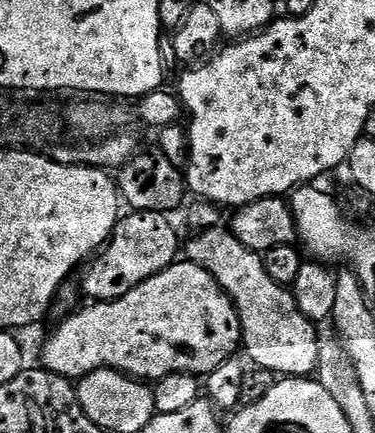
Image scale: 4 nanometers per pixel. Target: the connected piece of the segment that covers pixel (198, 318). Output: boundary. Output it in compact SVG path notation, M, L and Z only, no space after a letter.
M176 261L168 269L164 269L160 273L156 273L156 277L152 277L148 281L144 281L140 285L136 285L136 289L132 289L132 293L124 293L124 297L113 299L107 303L94 303L86 305L83 311L78 311L75 315L70 315L50 336L46 339L46 344L42 347L42 363L41 366L47 371L51 371L54 375L59 375L71 381L82 379L88 373L93 371L120 371L124 375L129 375L131 379L139 381L157 381L168 377L169 375L192 375L195 377L205 377L209 375L212 369L216 369L226 359L231 358L239 350L242 341L242 326L238 320L238 310L234 308L234 302L226 296L219 283L213 279L208 272L200 265L189 261Z

